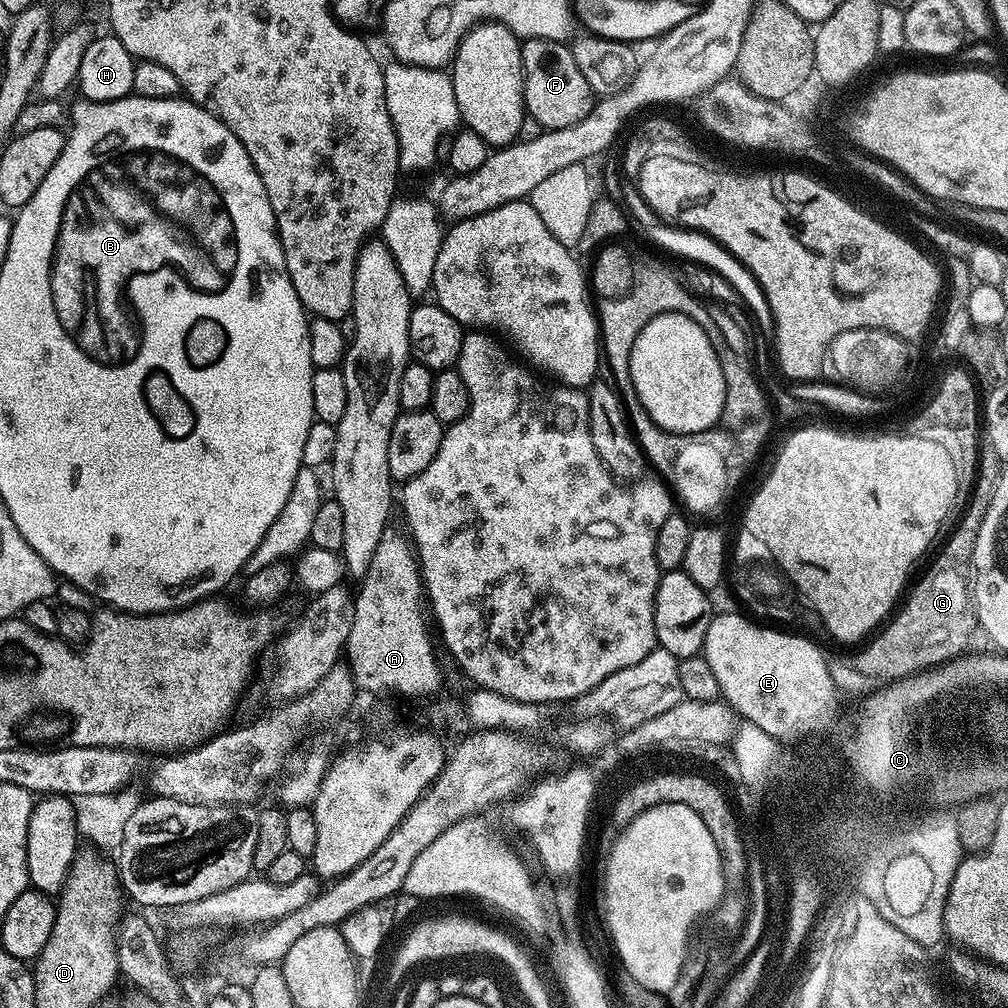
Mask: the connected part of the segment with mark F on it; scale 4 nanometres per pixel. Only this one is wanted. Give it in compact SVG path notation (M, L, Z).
M546 38L525 39L520 53L524 59L524 107L527 115L537 119L544 130L574 126L574 122L593 115L592 87L582 78L582 70L578 70L578 62L574 62L567 43Z

